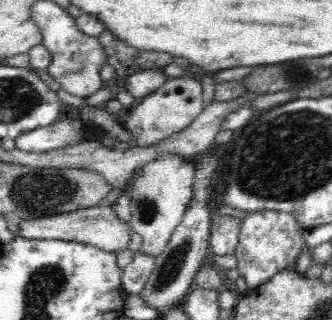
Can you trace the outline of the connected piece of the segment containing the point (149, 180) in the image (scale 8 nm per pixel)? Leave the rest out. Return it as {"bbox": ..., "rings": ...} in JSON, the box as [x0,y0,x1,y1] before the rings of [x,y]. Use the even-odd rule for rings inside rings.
{"bbox":[125,153,194,258],"rings":[[[171,153],[146,162],[141,172],[131,178],[125,191],[130,198],[130,226],[142,237],[141,253],[156,258],[167,246],[191,198],[194,167],[194,160]]]}

